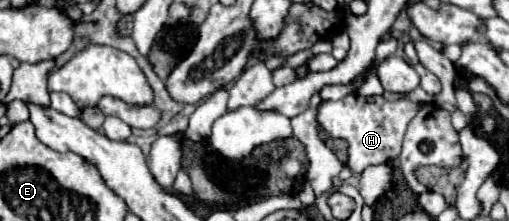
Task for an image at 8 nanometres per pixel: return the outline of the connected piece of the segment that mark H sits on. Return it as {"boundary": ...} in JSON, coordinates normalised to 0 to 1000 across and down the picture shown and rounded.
{"boundary":[[[688,425],[660,462],[637,462],[629,480],[625,552],[648,597],[652,624],[672,624],[684,643],[684,751],[707,787],[731,742],[754,742],[782,706],[798,579],[821,498],[825,480],[806,452],[766,462],[754,434]]]}

